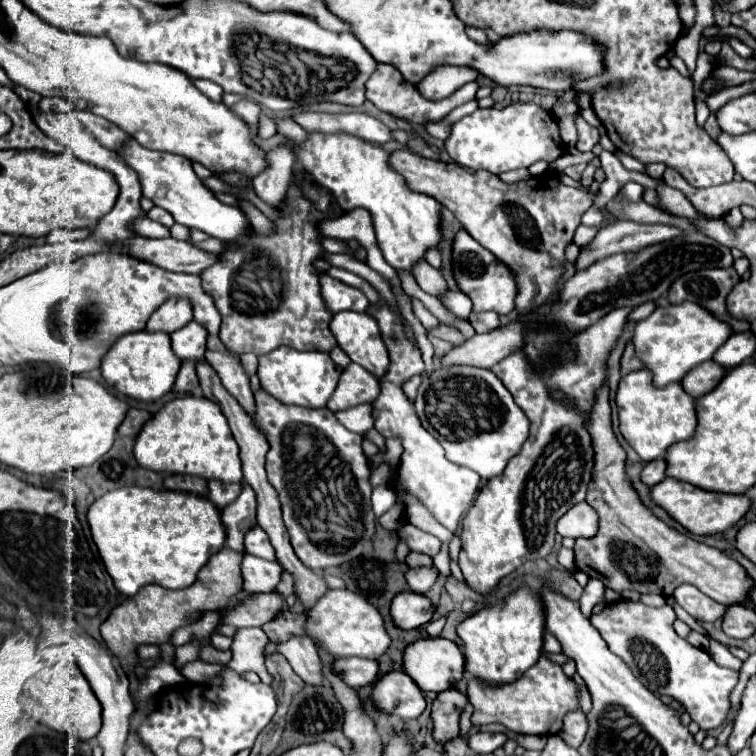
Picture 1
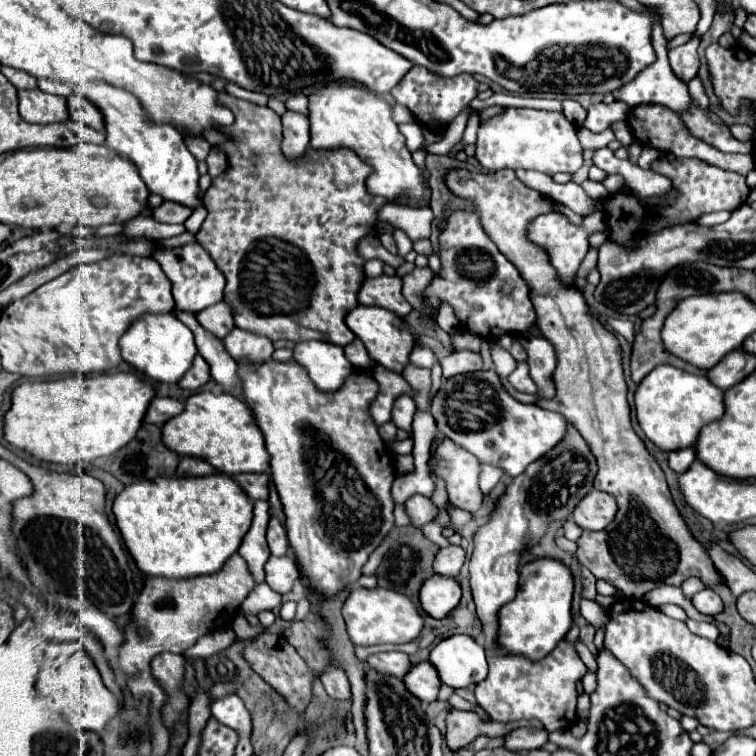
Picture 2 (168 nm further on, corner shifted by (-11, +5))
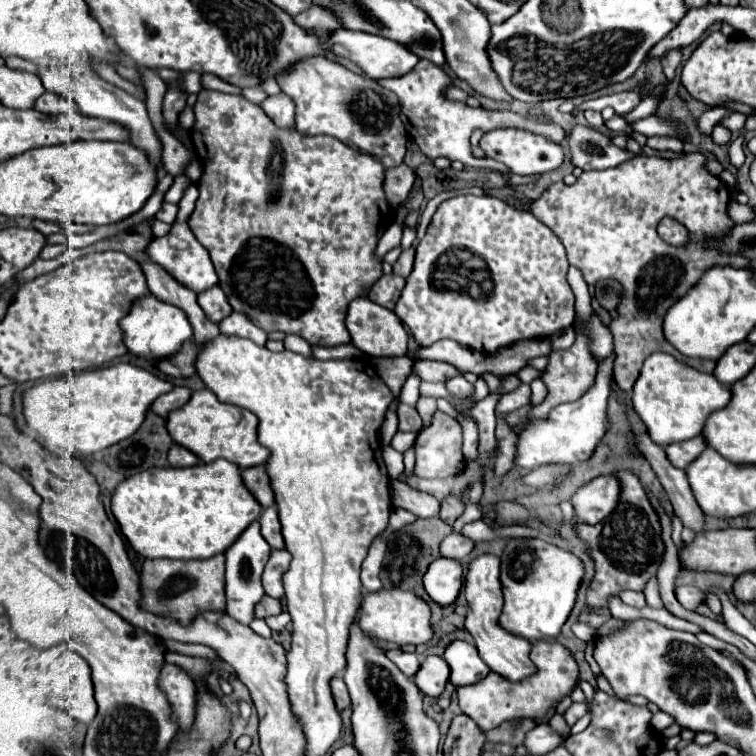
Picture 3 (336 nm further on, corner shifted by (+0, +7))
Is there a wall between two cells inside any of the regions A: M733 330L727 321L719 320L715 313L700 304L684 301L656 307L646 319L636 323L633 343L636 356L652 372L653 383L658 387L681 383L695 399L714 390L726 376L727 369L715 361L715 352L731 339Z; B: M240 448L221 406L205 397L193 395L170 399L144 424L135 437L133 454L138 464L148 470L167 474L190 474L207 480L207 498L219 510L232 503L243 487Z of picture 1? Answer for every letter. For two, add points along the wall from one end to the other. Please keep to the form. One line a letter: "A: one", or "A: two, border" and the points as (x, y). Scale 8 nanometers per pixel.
A: two, border (713, 358), (695, 366), (681, 382)
B: two, border (207, 481), (215, 478), (225, 482), (242, 482)

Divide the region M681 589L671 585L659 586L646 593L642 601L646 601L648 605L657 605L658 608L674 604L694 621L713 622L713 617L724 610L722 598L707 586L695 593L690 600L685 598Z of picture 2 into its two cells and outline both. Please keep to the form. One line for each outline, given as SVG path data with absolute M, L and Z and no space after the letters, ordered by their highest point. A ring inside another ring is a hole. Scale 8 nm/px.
M671 585L659 586L646 593L642 601L646 601L648 605L657 605L658 608L665 607L666 604L674 604L682 608L694 621L713 622L713 617L705 616L695 609L692 602L685 598L681 589Z
M707 586L702 591L695 593L690 602L692 602L699 613L708 617L714 617L724 610L722 598Z

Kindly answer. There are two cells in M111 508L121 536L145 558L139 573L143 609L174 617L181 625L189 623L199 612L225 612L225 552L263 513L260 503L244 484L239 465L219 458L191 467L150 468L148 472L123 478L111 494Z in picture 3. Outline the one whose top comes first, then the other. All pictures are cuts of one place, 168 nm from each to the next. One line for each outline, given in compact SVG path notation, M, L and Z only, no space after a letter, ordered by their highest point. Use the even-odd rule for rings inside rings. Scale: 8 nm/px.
M221 458L191 467L150 468L148 472L124 477L111 494L111 508L121 536L136 553L149 560L208 560L220 553L225 554L240 534L263 513L260 503L244 484L241 467Z
M225 554L208 560L149 560L142 565L141 606L146 611L169 616L186 625L199 612L225 612Z

